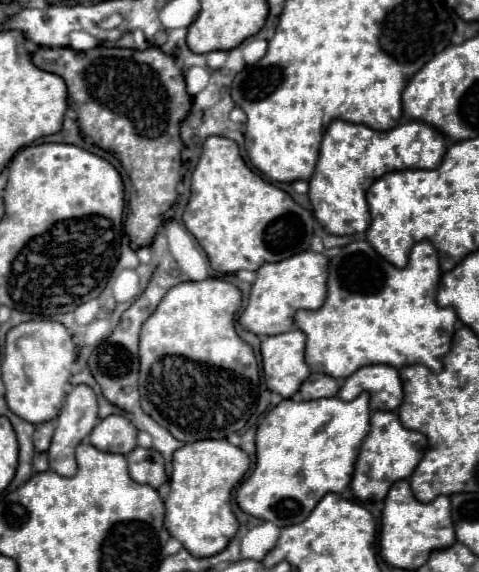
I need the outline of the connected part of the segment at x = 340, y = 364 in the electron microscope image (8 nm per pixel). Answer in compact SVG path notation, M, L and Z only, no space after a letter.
M354 240L342 248L338 256L330 260L328 276L328 298L320 310L304 312L306 316L296 316L296 326L308 336L306 342L306 364L314 372L324 372L332 378L344 380L352 372L368 364L390 364L394 368L422 364L432 372L442 370L442 356L452 346L452 336L456 330L456 312L452 308L442 308L436 304L436 292L440 282L438 252L428 242L418 242L410 260L404 268L396 268L386 262L366 240Z

